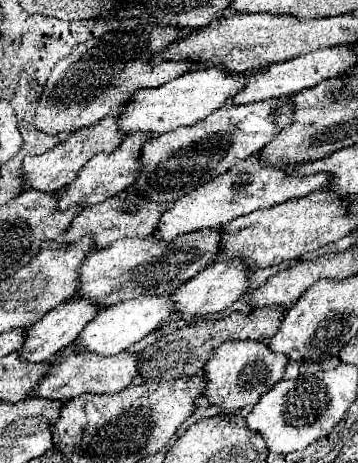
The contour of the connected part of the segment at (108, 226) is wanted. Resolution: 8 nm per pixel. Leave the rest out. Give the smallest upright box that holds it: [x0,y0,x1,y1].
[59,191,165,249]

